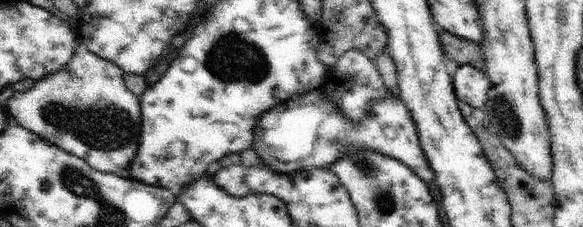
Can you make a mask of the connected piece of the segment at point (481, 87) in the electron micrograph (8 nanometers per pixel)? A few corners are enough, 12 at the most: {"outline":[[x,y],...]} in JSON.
{"outline":[[474,66],[456,70],[454,94],[484,108],[490,81]]}

